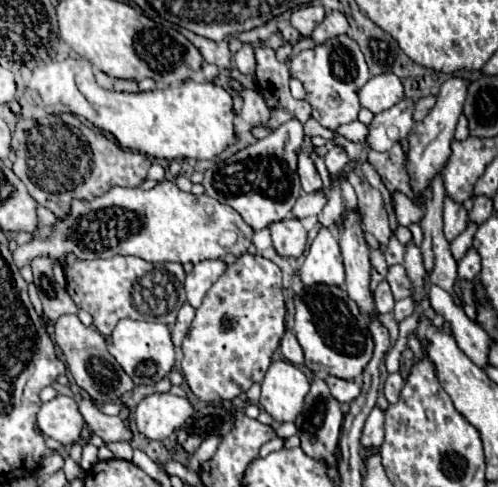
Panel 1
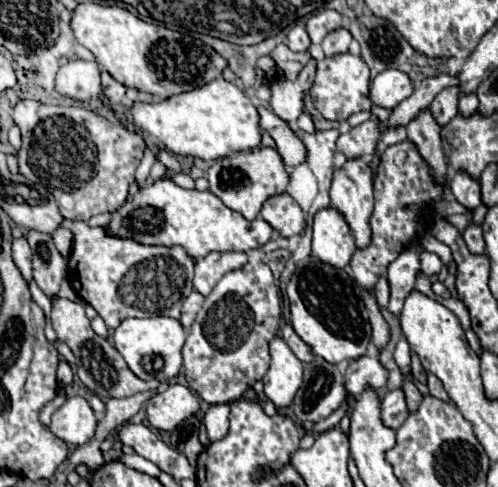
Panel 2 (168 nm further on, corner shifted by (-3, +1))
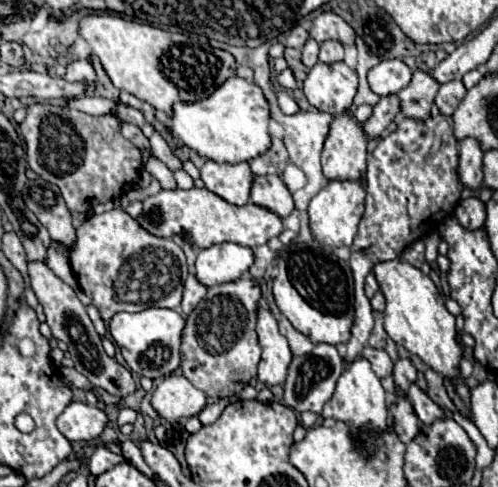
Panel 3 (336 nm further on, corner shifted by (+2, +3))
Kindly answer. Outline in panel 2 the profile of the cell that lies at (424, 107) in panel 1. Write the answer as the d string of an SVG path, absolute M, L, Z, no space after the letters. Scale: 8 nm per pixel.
M458 86L444 88L444 90L434 98L434 102L430 104L430 110L432 110L432 114L434 114L434 120L436 120L440 126L446 126L446 124L458 114L458 94L460 94L460 88L458 88Z

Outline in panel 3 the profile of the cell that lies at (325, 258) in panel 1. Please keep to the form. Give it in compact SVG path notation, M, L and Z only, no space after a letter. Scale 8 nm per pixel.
M329 182L309 204L309 228L317 242L329 248L343 248L351 246L357 234L357 224L363 216L363 202L365 202L365 186L363 182Z

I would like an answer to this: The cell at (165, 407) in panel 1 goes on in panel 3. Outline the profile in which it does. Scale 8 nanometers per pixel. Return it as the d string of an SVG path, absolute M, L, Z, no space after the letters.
M165 376L151 398L151 406L157 414L169 422L197 416L207 404L207 396L197 390L185 376Z

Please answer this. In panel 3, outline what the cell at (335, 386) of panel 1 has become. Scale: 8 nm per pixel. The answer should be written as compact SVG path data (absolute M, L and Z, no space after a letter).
M365 346L363 352L361 352L361 358L365 358L371 364L373 372L379 378L385 378L385 376L389 376L393 372L393 362L391 362L391 358L387 356L385 350L375 350L375 348Z

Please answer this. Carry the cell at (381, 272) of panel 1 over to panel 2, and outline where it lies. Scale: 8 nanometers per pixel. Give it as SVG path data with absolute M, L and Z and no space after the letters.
M364 292L364 302L366 302L366 308L370 310L370 322L372 322L372 330L374 330L374 342L378 348L384 348L388 344L388 324L384 322L380 310L378 310L378 304L374 302L374 294L366 294Z

